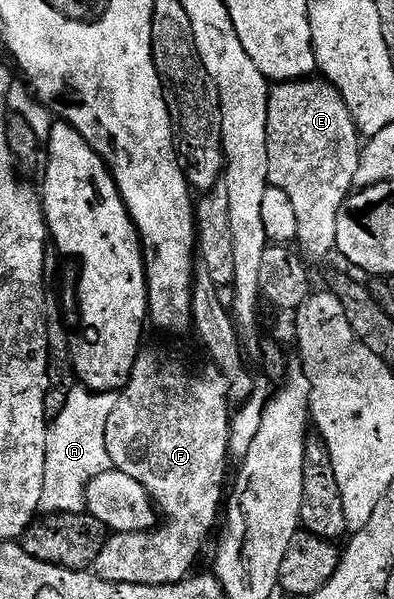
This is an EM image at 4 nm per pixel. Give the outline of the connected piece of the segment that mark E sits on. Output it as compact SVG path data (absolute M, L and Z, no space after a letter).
M311 76L299 78L296 82L271 85L268 100L268 176L271 186L288 192L288 198L296 208L296 242L307 255L326 258L335 253L336 220L342 205L355 189L353 181L362 147L352 112L332 83Z

